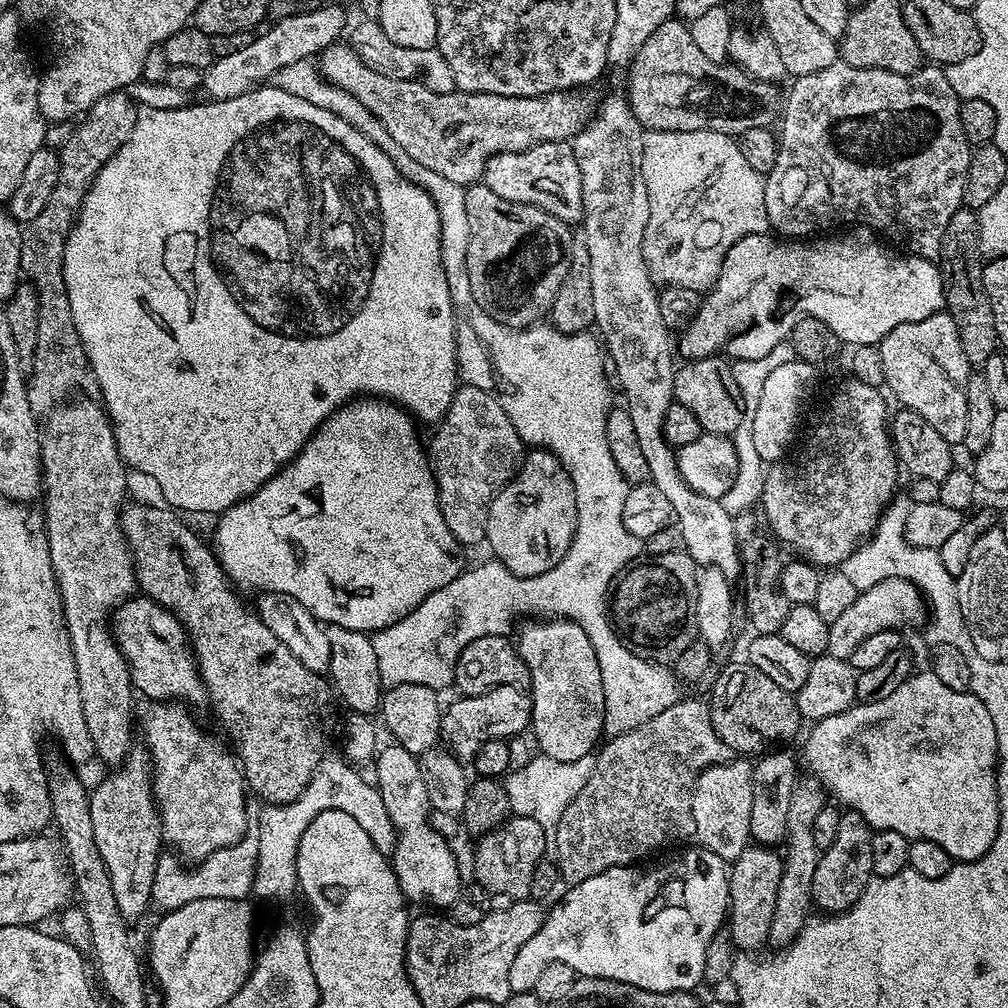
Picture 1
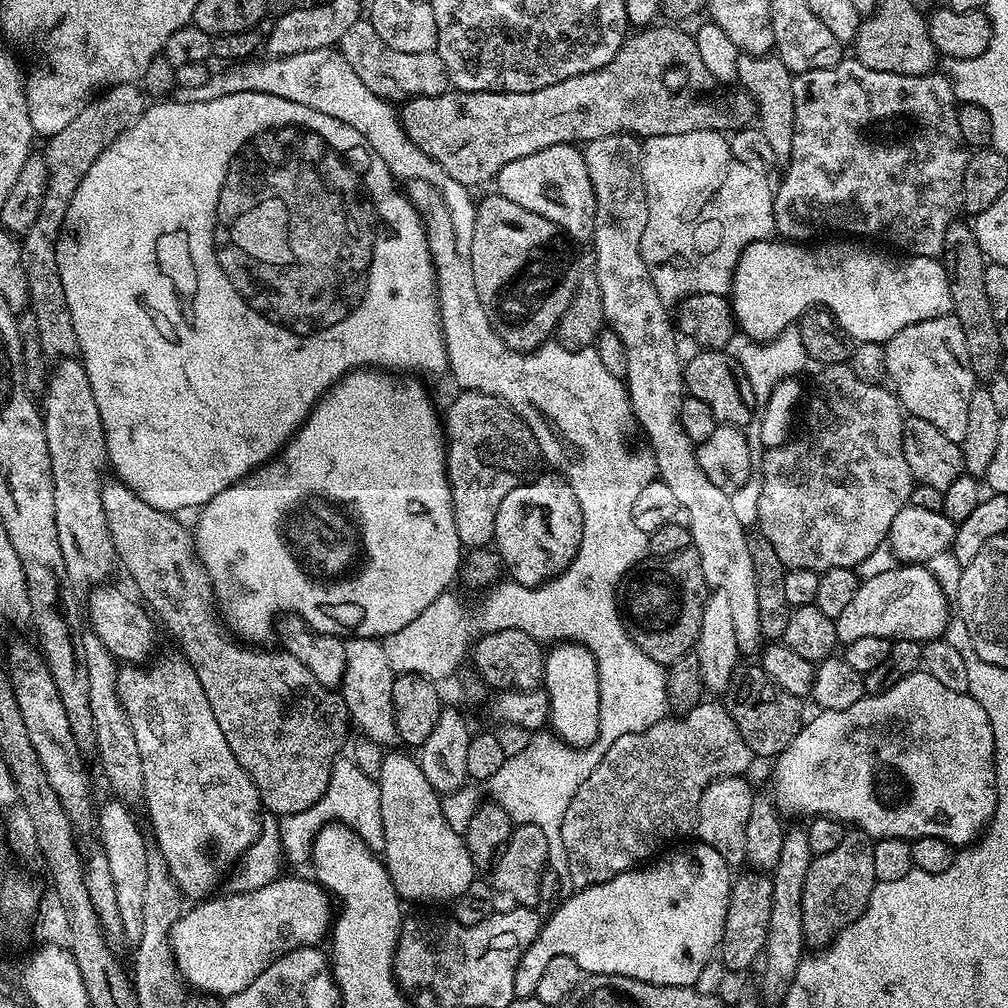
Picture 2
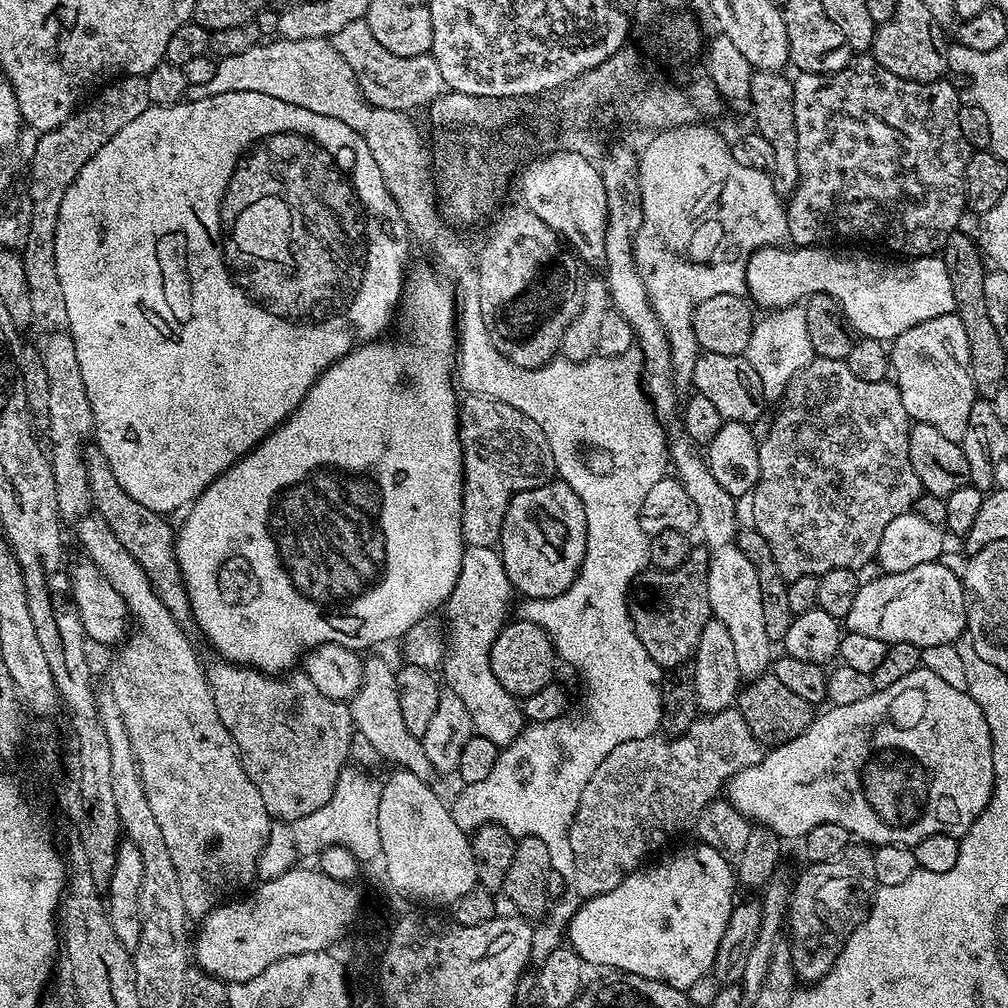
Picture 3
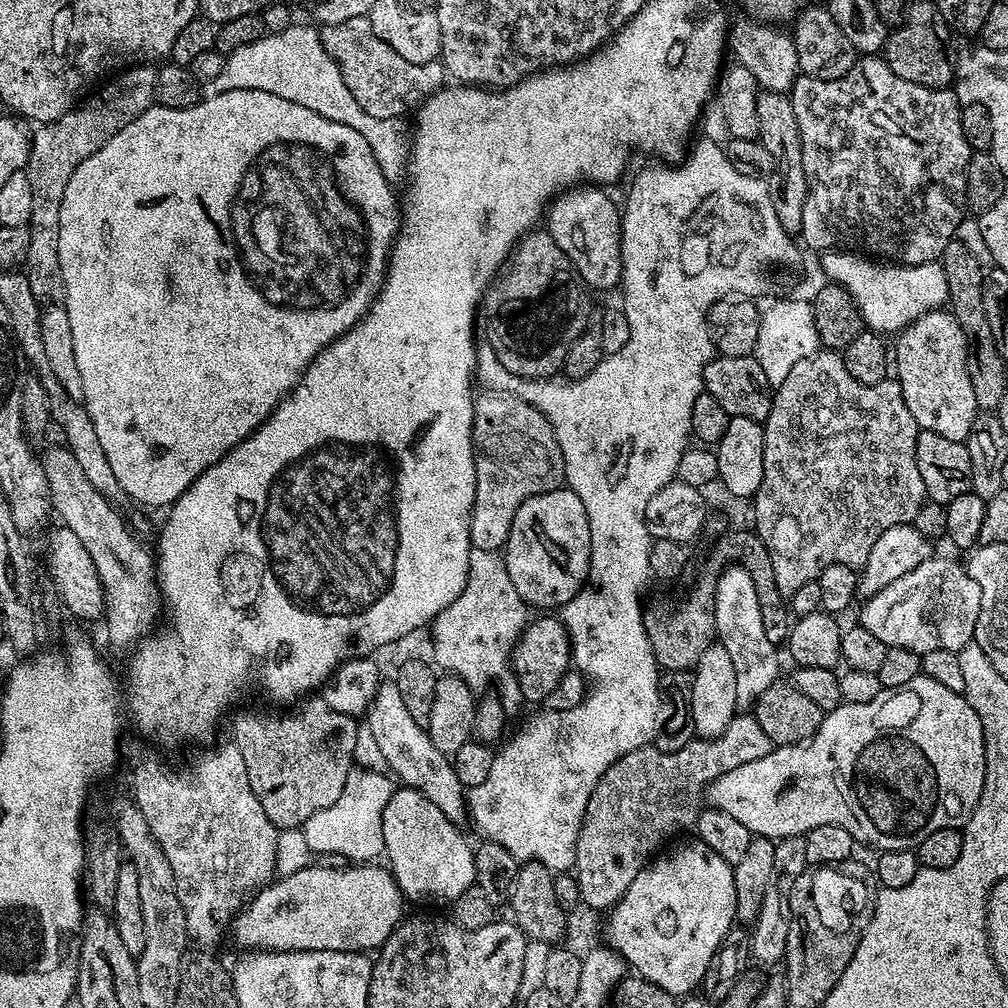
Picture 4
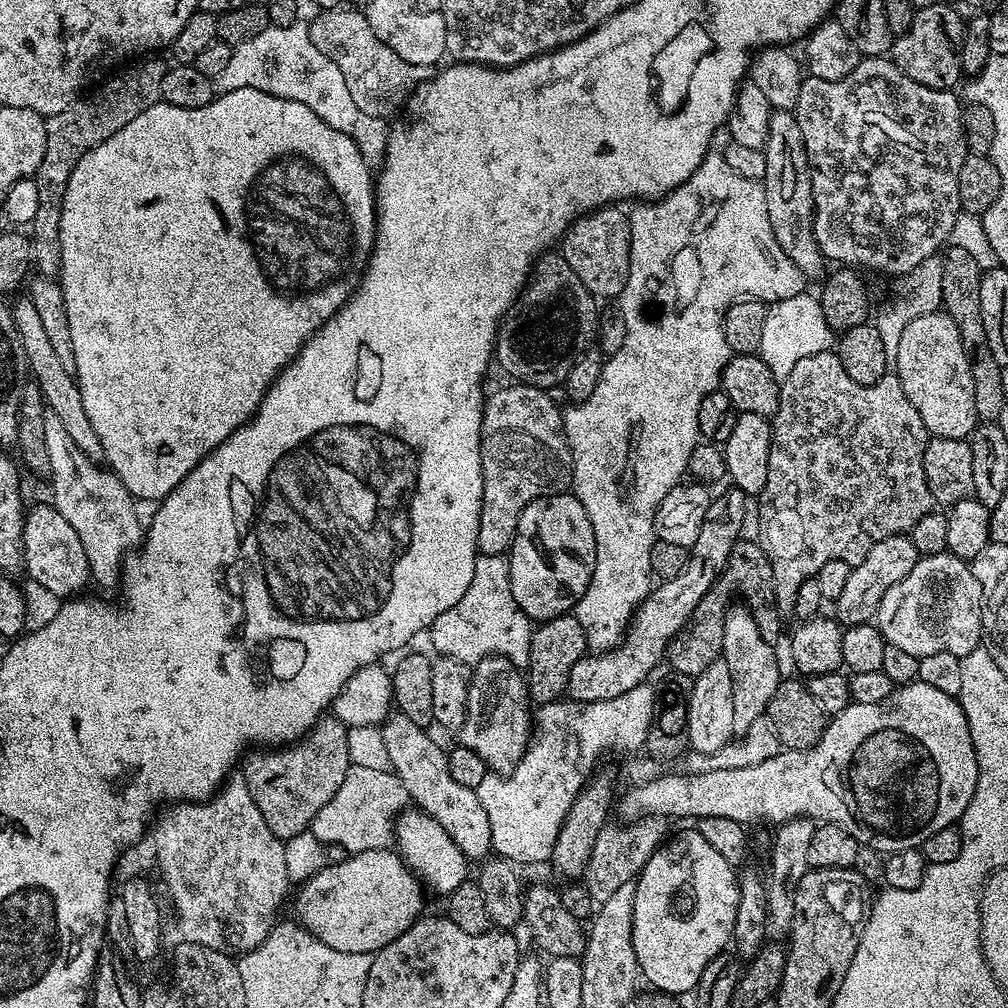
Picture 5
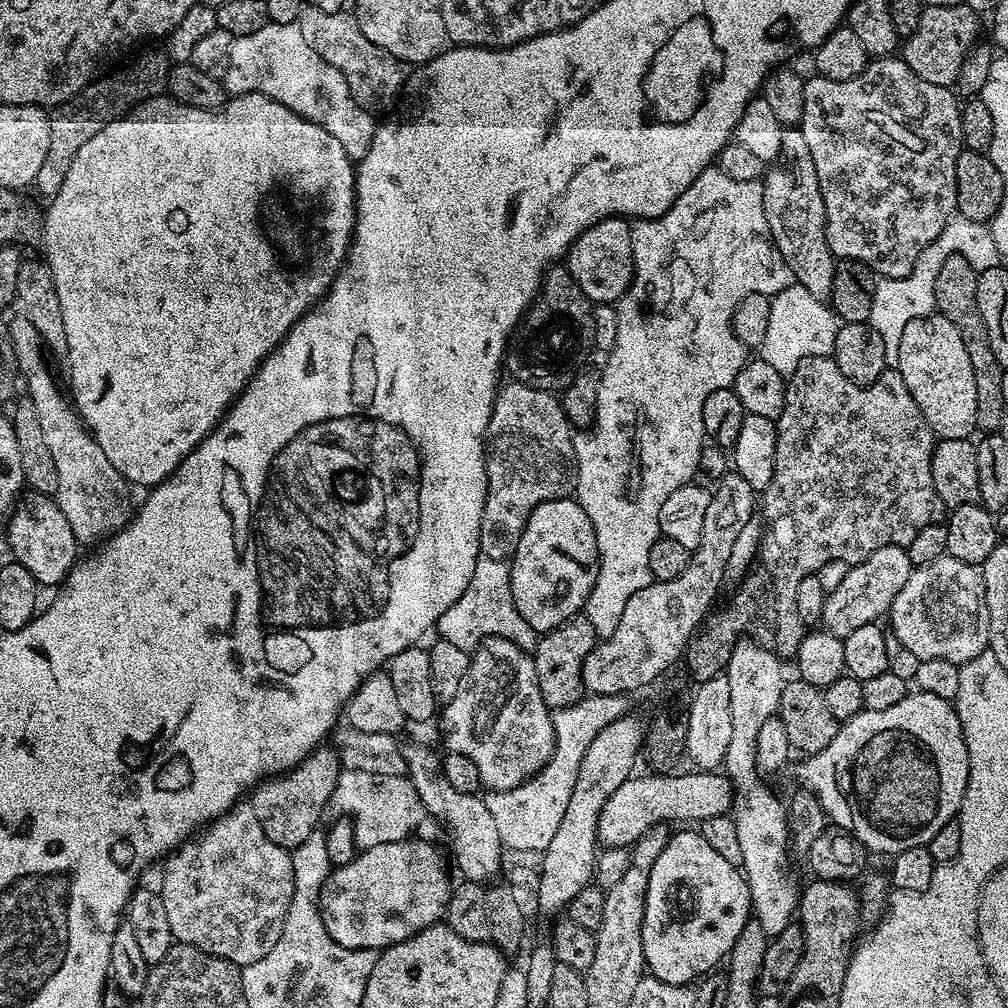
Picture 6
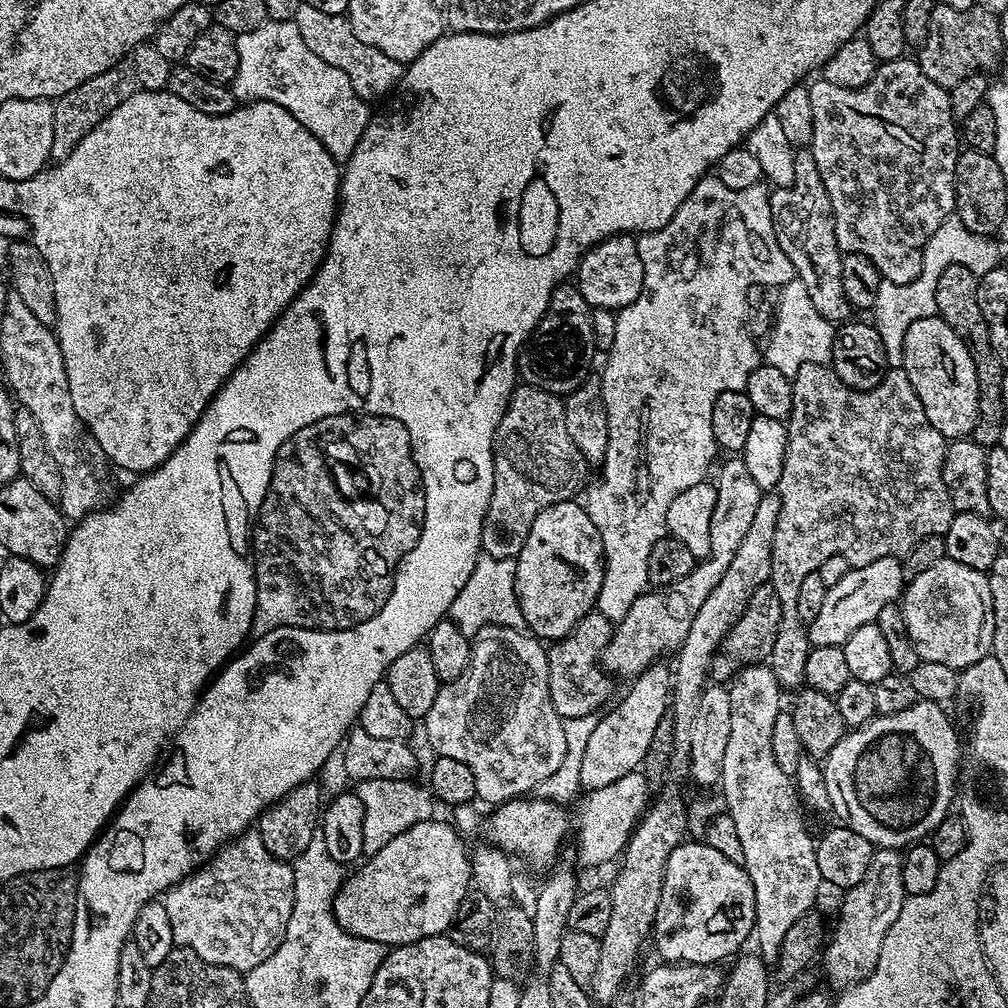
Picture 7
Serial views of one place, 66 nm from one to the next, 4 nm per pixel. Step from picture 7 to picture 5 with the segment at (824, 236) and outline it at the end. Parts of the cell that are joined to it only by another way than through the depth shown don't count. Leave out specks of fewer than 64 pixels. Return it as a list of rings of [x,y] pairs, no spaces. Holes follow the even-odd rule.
[[[773,111],[762,151],[766,158],[766,174],[762,181],[766,194],[766,214],[770,214],[774,238],[778,246],[782,246],[786,258],[790,258],[790,262],[794,262],[794,266],[798,266],[805,277],[819,277],[820,267],[825,267],[826,261],[814,238],[816,211],[808,173],[806,142],[802,142],[802,129],[792,112]]]

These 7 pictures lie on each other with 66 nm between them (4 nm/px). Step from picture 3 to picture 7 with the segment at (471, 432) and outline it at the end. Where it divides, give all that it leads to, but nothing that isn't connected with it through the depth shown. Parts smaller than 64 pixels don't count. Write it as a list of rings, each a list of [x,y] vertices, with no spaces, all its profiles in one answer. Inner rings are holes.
[[[526,383],[513,388],[506,414],[502,414],[502,422],[498,422],[496,427],[496,438],[492,442],[492,461],[494,490],[490,494],[486,518],[482,522],[480,546],[484,554],[493,555],[494,558],[515,558],[526,542],[526,534],[530,534],[530,526],[534,526],[534,518],[538,518],[538,514],[542,514],[546,506],[573,499],[580,488],[580,475],[586,471],[578,446],[574,446],[566,431],[563,399],[553,392],[532,388]]]

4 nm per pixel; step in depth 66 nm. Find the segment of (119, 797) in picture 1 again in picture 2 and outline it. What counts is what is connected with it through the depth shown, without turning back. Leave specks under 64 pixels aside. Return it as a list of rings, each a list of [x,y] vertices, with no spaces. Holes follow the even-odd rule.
[[[112,798],[109,804],[99,805],[98,808],[98,842],[106,854],[106,862],[110,862],[110,874],[114,878],[114,891],[118,902],[118,915],[122,920],[124,940],[129,945],[135,944],[142,938],[144,924],[144,903],[146,890],[146,854],[149,841],[144,841],[144,832],[136,821],[131,807],[119,798]]]

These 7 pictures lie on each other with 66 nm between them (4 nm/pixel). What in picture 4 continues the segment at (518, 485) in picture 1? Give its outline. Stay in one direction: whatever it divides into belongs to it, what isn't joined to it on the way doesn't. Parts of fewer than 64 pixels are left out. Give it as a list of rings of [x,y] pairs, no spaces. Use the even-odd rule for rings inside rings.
[[[561,486],[546,494],[534,494],[534,498],[526,498],[522,506],[518,506],[518,514],[514,514],[514,522],[510,526],[508,540],[504,543],[502,555],[510,578],[521,599],[533,609],[560,610],[574,598],[588,582],[590,570],[590,518],[586,518],[586,506],[582,506],[582,498],[574,494],[574,490]]]

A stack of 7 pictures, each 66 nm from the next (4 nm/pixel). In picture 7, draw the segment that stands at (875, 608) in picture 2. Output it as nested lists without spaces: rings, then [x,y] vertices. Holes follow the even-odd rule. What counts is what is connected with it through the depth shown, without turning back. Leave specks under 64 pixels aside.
[[[947,558],[934,562],[930,570],[922,570],[922,574],[911,577],[907,581],[902,593],[902,607],[910,642],[914,650],[918,650],[921,660],[939,662],[942,666],[963,670],[969,668],[974,662],[986,658],[992,652],[994,602],[990,594],[990,582],[985,573],[974,570],[970,566],[962,566],[962,562],[954,562]]]

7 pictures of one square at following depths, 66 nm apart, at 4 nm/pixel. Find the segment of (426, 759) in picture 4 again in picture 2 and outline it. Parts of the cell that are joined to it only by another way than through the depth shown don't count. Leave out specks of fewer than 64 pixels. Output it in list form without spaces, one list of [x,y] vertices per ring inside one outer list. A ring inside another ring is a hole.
[[[353,636],[345,639],[346,670],[342,695],[344,705],[353,725],[356,724],[369,736],[376,746],[392,746],[397,743],[396,723],[394,722],[394,706],[392,705],[392,681],[394,673],[390,666],[390,658],[386,658],[386,650],[379,639],[367,640]]]

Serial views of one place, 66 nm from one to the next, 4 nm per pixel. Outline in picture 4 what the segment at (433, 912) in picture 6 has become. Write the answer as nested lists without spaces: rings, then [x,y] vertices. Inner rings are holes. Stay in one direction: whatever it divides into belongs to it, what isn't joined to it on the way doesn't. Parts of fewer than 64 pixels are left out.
[[[356,862],[353,868],[316,868],[309,866],[298,874],[280,876],[261,888],[239,912],[230,924],[230,936],[244,950],[266,952],[331,952],[371,953],[390,938],[390,934],[405,919],[406,899],[403,890],[387,867],[379,868],[376,862]]]

